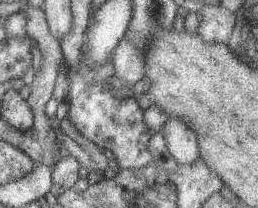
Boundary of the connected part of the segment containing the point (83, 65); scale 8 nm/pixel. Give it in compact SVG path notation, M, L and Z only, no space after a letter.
M86 54L81 55L78 71L71 69L72 76L71 86L68 94L68 102L70 103L68 118L74 124L75 128L86 136L91 142L98 144L101 150L111 150L117 158L117 164L123 169L134 169L146 167L154 162L154 154L150 149L150 142L156 133L146 121L146 110L141 108L141 104L137 102L135 97L117 98L114 88L111 87L109 78L116 76L116 66L113 61L107 61L105 64L92 67L86 61Z

